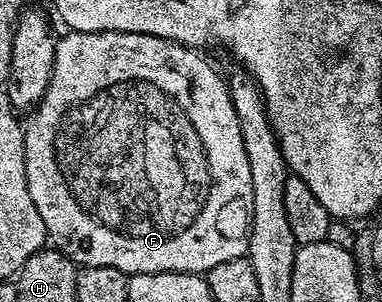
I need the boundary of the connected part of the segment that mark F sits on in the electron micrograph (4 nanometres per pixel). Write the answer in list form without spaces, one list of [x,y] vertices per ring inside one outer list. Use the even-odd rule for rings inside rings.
[[[66,32],[66,33],[63,33],[63,35],[64,35],[64,36],[63,36],[63,38],[61,38],[61,37],[59,37],[59,38],[58,38],[58,39],[57,39],[57,41],[55,41],[55,44],[54,44],[54,47],[55,47],[55,48],[56,48],[56,56],[55,56],[55,57],[54,57],[54,71],[53,71],[53,72],[52,72],[52,76],[51,76],[51,77],[50,77],[50,83],[49,83],[49,84],[48,84],[48,86],[47,86],[47,90],[46,90],[46,91],[45,91],[45,92],[44,92],[44,94],[43,94],[43,96],[42,96],[42,101],[41,101],[41,102],[39,102],[39,103],[38,103],[38,105],[36,105],[36,106],[34,106],[34,107],[33,107],[33,110],[32,110],[32,113],[31,113],[31,114],[30,114],[30,115],[32,115],[32,114],[34,114],[34,115],[32,115],[32,116],[31,116],[31,118],[30,118],[30,123],[29,123],[29,122],[28,122],[28,121],[27,121],[27,122],[26,122],[26,123],[25,123],[25,126],[24,126],[24,133],[25,133],[25,135],[26,135],[26,139],[25,139],[25,140],[24,140],[24,148],[25,148],[25,149],[26,149],[26,179],[27,179],[27,180],[28,180],[28,192],[29,192],[29,193],[30,193],[30,195],[31,195],[31,196],[32,196],[32,204],[36,204],[36,212],[40,212],[40,220],[44,220],[44,228],[45,228],[45,229],[46,229],[46,236],[47,236],[47,239],[49,239],[49,241],[50,241],[50,242],[51,242],[51,243],[52,243],[52,246],[53,246],[53,249],[56,249],[56,250],[58,250],[58,251],[60,251],[60,253],[62,253],[62,254],[67,254],[67,255],[68,255],[68,257],[70,257],[70,261],[71,261],[71,262],[73,262],[73,263],[74,263],[74,265],[75,265],[75,267],[78,267],[78,268],[81,268],[81,267],[83,267],[83,266],[91,266],[91,267],[92,267],[92,268],[120,268],[120,272],[124,272],[124,273],[125,273],[125,274],[127,274],[127,276],[129,276],[129,275],[131,275],[131,274],[155,274],[155,273],[156,273],[156,272],[180,272],[180,273],[181,273],[181,274],[200,274],[200,275],[205,275],[205,273],[206,273],[206,271],[208,271],[208,270],[211,270],[211,269],[212,269],[212,268],[216,268],[216,264],[224,264],[224,260],[236,260],[236,259],[237,259],[237,258],[241,258],[241,257],[243,257],[243,255],[245,255],[245,254],[246,254],[246,253],[247,253],[247,246],[248,246],[248,244],[249,244],[249,232],[250,232],[250,225],[251,225],[251,224],[252,224],[252,220],[253,220],[253,184],[252,184],[252,173],[251,173],[251,169],[250,169],[250,167],[249,167],[249,162],[248,162],[248,152],[246,152],[246,151],[245,151],[245,150],[244,150],[244,139],[243,139],[243,137],[242,137],[242,136],[241,136],[241,128],[240,128],[240,120],[238,120],[238,119],[237,119],[237,114],[236,114],[236,110],[235,110],[235,108],[233,108],[233,102],[232,102],[232,96],[231,96],[231,95],[230,95],[230,88],[229,88],[229,85],[228,85],[228,82],[227,82],[227,79],[226,79],[226,78],[225,78],[225,77],[223,77],[223,79],[222,79],[222,78],[221,78],[221,76],[220,76],[220,75],[218,75],[218,74],[217,74],[217,72],[216,72],[216,71],[214,71],[214,70],[213,70],[213,68],[212,68],[212,67],[210,67],[210,66],[209,66],[209,64],[208,64],[208,63],[206,63],[206,62],[205,62],[205,60],[204,60],[204,59],[202,59],[202,58],[201,58],[201,56],[200,56],[200,55],[198,55],[198,54],[201,54],[201,53],[199,53],[199,51],[198,51],[198,50],[197,50],[197,49],[194,49],[194,48],[191,48],[191,47],[189,47],[189,46],[182,46],[182,45],[180,45],[180,44],[179,44],[179,43],[178,43],[178,42],[169,42],[169,41],[168,41],[168,40],[164,40],[164,39],[163,39],[163,38],[158,38],[158,37],[156,37],[156,35],[154,35],[154,34],[133,34],[133,33],[132,33],[132,32],[84,32],[84,33],[83,33],[83,34],[75,34],[75,33],[73,33],[73,32]]]

